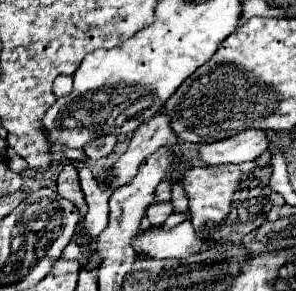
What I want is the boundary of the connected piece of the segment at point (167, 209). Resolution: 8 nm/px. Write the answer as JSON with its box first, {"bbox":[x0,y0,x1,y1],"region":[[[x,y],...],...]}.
{"bbox":[149,202,175,226],"region":[[[169,202],[153,204],[153,206],[151,206],[151,212],[149,212],[151,224],[153,224],[153,226],[161,226],[173,212],[175,212],[175,210],[173,210],[173,204],[169,204]]]}

